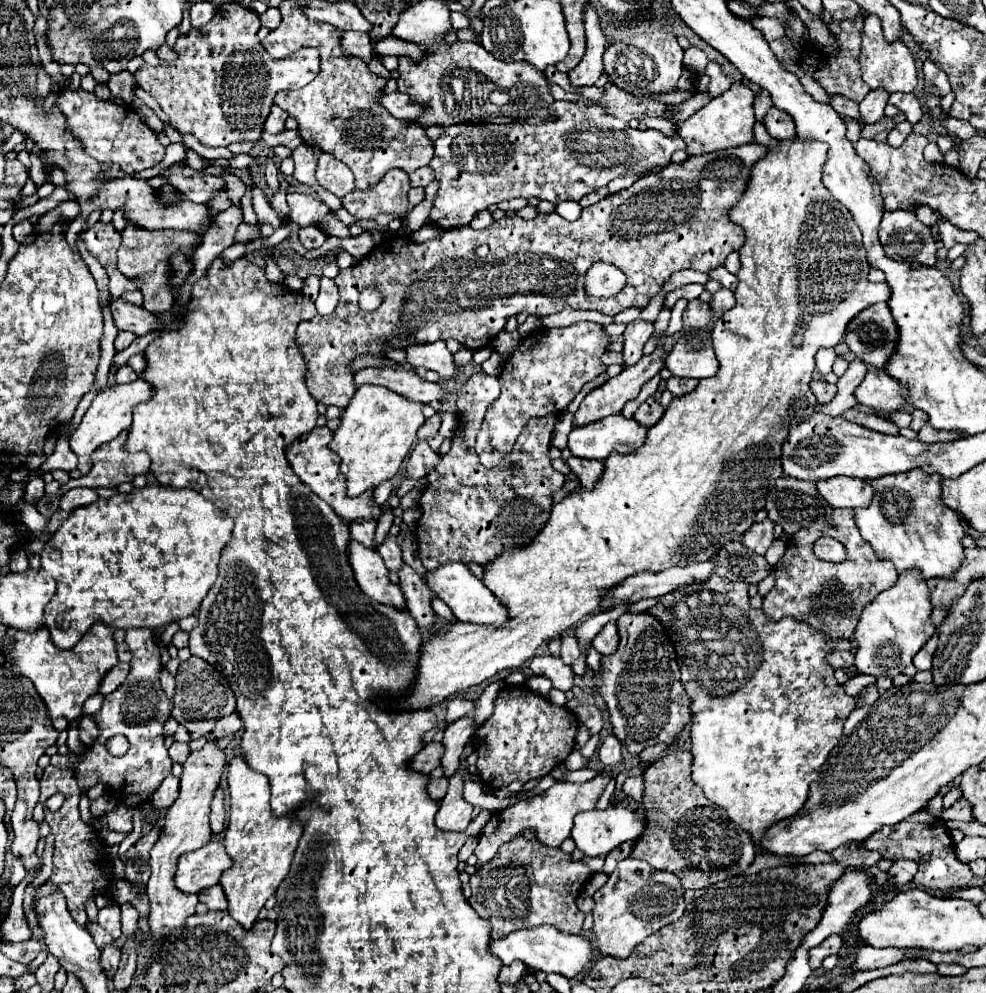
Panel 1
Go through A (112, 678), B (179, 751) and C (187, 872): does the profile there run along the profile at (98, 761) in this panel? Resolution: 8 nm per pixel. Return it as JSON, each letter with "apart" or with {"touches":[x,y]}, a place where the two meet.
{"A":{"touches":[122,683]},"B":{"touches":[169,755]},"C":"apart"}

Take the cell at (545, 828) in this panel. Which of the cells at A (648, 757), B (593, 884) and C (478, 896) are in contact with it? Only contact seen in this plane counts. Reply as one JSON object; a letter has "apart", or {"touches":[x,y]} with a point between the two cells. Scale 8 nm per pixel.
{"A":"apart","B":"apart","C":{"touches":[516,837]}}

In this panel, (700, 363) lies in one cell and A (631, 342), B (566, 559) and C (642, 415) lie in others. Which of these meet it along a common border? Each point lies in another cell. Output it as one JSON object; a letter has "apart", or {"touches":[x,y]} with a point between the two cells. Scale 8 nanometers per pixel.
{"A":"apart","B":{"touches":[715,353]},"C":"apart"}

